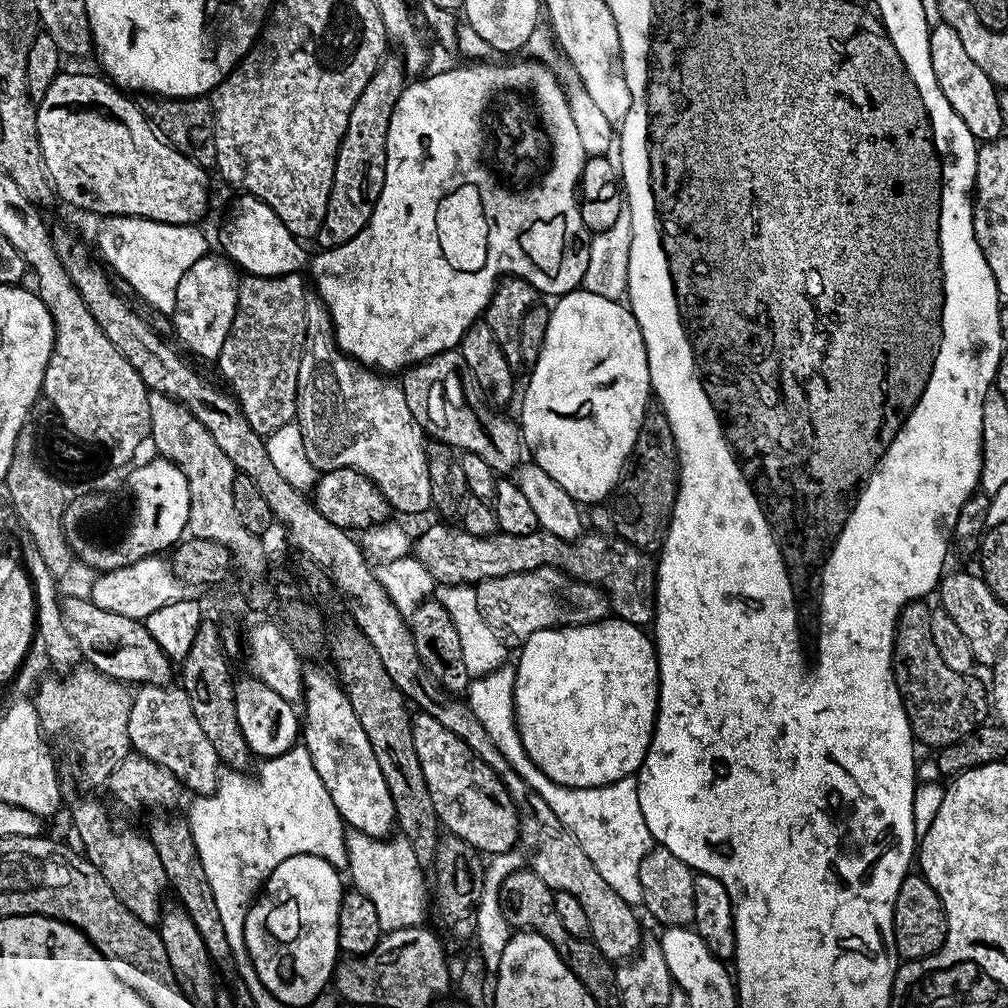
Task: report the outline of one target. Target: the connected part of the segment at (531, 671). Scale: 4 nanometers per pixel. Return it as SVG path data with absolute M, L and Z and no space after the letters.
M605 618L598 620L594 624L576 624L572 628L547 628L546 630L538 630L534 634L530 634L523 641L524 649L520 652L520 661L514 664L516 670L516 685L514 686L514 702L516 703L516 726L520 730L520 737L522 738L522 746L526 750L526 754L534 762L534 766L538 766L538 770L542 770L542 774L546 774L546 778L550 778L554 782L558 782L567 788L593 788L594 786L602 786L603 784L613 784L627 776L636 776L640 771L642 762L648 753L648 747L652 745L652 733L656 727L656 703L660 697L660 671L658 670L658 662L656 661L656 645L653 637L648 636L643 627L638 624L631 624L619 618Z

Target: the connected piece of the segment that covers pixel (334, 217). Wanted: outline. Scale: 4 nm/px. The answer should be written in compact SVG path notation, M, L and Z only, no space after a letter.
M388 54L381 60L370 82L366 82L366 90L362 90L358 102L354 102L346 134L336 155L326 218L322 218L322 226L314 237L321 249L337 248L350 242L350 238L358 235L370 222L386 178L386 138L390 130L390 114L394 114L394 106L405 86L404 63L399 55Z

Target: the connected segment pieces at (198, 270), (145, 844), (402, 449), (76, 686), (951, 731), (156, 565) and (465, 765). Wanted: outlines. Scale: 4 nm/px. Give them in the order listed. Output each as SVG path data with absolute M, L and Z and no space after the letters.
M206 254L182 274L176 291L176 310L171 313L170 324L176 328L176 336L196 356L204 360L219 361L222 342L230 334L230 322L234 322L241 277L231 260L223 255Z
M88 800L80 804L72 812L72 820L76 823L76 832L84 843L83 855L106 878L110 890L143 924L155 925L162 915L160 895L169 887L166 870L162 866L162 858L158 858L158 850L154 850L151 840L143 831L135 832L132 828L116 828L112 816L96 800Z
M309 299L306 322L308 337L304 343L302 362L298 366L294 421L300 427L302 446L306 446L306 458L310 458L310 462L321 473L338 470L339 467L352 467L360 471L377 484L378 490L397 513L429 511L432 508L432 495L428 459L424 453L426 433L414 414L410 414L403 387L397 381L396 384L392 381L395 379L385 378L379 371L352 359L337 346L328 308L319 299Z
M77 666L56 679L60 680L42 681L34 695L40 731L49 737L65 736L80 763L81 778L88 784L104 784L116 764L133 751L128 729L133 693L127 683L113 680L91 666Z
M913 600L900 611L896 620L896 633L892 647L892 673L912 727L912 735L921 745L929 744L932 750L939 750L945 744L958 742L962 737L975 732L990 716L990 692L976 674L965 674L950 670L946 662L942 662L942 654L938 654L938 646L934 646L934 638L930 638L930 614L932 608L924 600Z
M160 554L135 558L128 566L109 572L101 571L97 576L100 577L93 582L90 593L94 606L139 621L144 621L147 616L154 614L154 610L162 610L162 606L170 606L170 602L187 600L190 596L189 585L176 577L171 563Z
M420 712L412 716L412 733L414 750L418 750L418 762L441 825L451 835L470 842L481 854L515 849L520 838L516 804L498 774L494 774L462 738L450 734L450 730L430 714Z

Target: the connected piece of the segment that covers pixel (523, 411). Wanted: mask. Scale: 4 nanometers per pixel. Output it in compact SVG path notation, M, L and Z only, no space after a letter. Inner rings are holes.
M583 290L568 292L559 297L550 308L550 326L546 326L546 342L542 342L542 354L538 354L535 364L531 365L528 376L528 385L524 388L524 401L520 404L520 416L518 423L522 433L522 439L527 451L532 452L531 459L538 467L546 472L570 498L580 506L595 506L607 501L615 492L620 476L624 472L624 465L628 462L628 455L632 453L634 442L638 438L638 430L642 426L642 418L648 413L650 397L653 395L650 382L650 366L646 358L646 342L642 338L642 330L634 318L632 309L627 303L620 300L602 298L598 294L590 294Z

